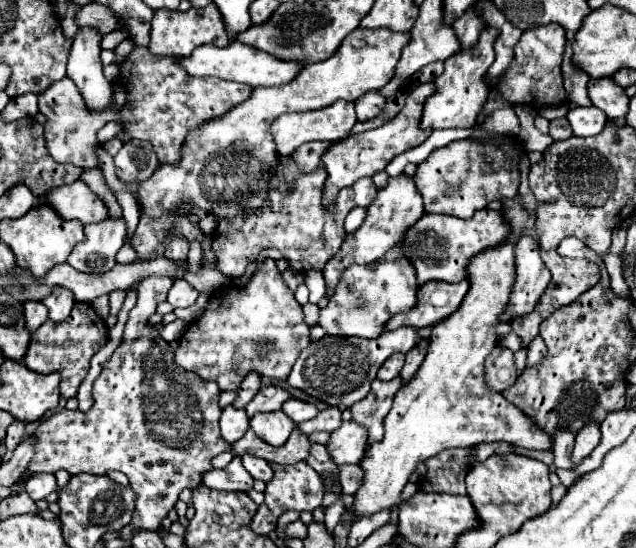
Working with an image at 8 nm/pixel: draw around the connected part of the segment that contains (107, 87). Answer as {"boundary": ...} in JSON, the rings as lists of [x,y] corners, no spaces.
{"boundary":[[[80,27],[74,35],[68,59],[68,77],[78,85],[86,105],[94,111],[106,109],[112,97],[112,85],[102,75],[100,41],[102,33],[98,29]]]}

